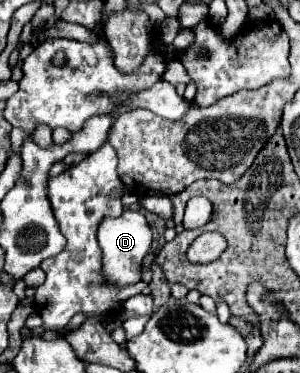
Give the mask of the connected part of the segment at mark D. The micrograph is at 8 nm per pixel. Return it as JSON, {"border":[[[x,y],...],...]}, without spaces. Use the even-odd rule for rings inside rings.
{"border":[[[124,211],[116,219],[104,219],[97,231],[97,240],[104,251],[104,277],[118,287],[134,285],[140,281],[140,265],[142,259],[148,255],[152,245],[152,229],[146,221],[146,217],[138,211]]]}

